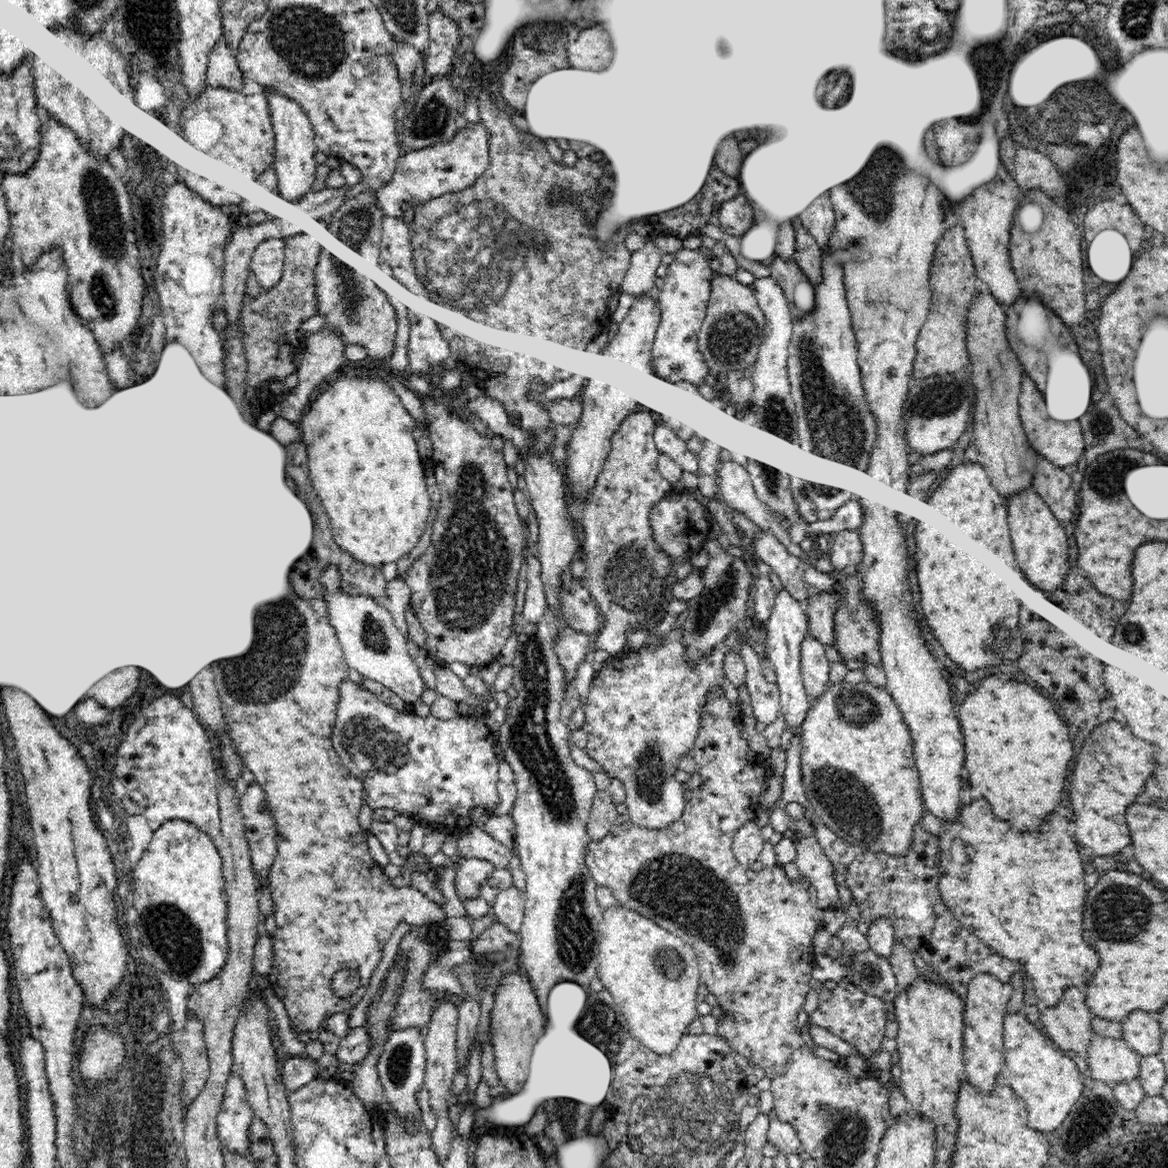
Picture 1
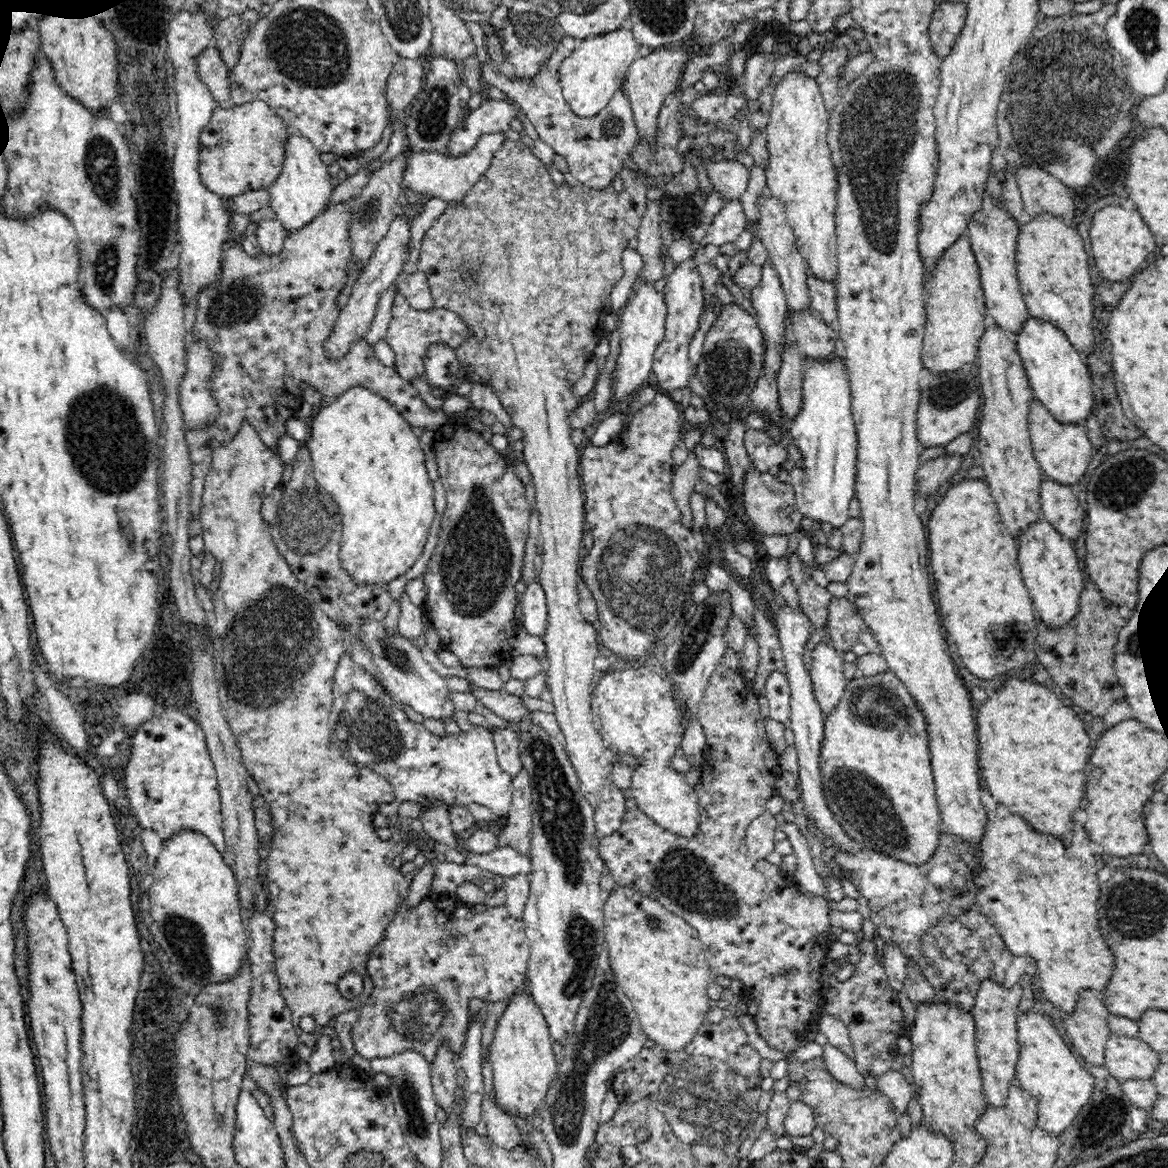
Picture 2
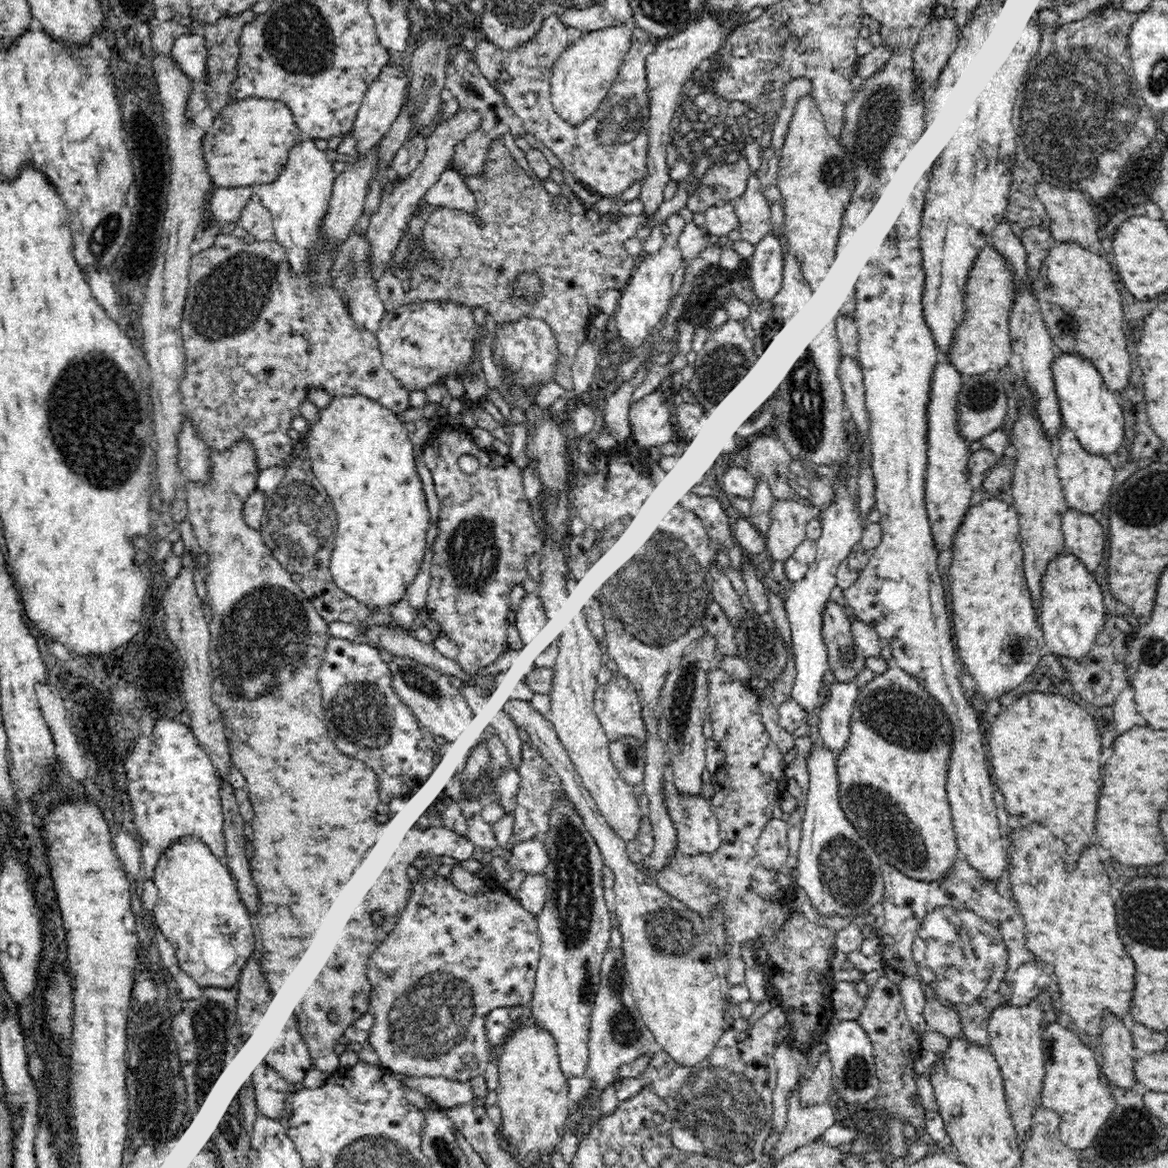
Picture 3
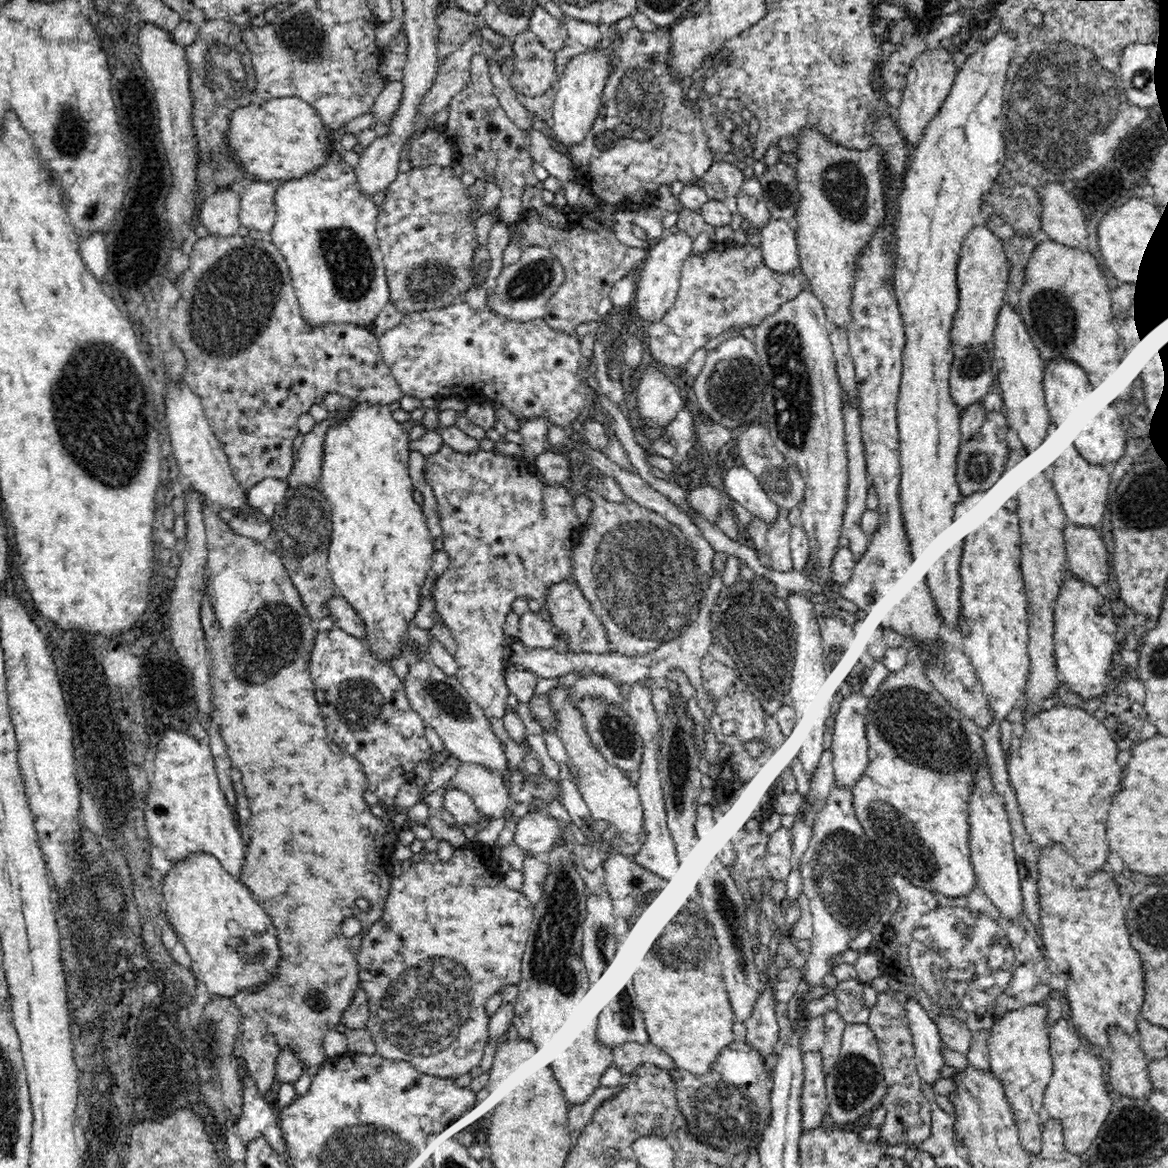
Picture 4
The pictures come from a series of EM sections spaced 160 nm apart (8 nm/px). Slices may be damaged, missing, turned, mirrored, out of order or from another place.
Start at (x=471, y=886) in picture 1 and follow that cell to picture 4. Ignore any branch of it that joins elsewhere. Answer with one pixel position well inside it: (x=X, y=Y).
(x=537, y=831)

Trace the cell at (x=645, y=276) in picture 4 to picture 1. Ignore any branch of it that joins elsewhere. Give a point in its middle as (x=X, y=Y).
(x=611, y=394)

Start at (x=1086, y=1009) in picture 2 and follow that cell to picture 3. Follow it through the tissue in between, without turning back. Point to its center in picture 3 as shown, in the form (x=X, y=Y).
(x=1119, y=1057)

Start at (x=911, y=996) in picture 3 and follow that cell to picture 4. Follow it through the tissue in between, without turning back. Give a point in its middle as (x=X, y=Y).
(x=929, y=1044)

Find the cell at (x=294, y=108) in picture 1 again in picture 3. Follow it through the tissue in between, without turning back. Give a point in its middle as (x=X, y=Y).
(x=299, y=199)

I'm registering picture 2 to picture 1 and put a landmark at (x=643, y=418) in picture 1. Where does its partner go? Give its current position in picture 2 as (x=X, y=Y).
(x=649, y=406)

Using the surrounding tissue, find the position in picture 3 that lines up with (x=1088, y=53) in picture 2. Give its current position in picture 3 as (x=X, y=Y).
(x=1100, y=62)

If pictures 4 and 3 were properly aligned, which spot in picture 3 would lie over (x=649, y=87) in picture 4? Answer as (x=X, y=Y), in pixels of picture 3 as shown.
(x=652, y=91)

